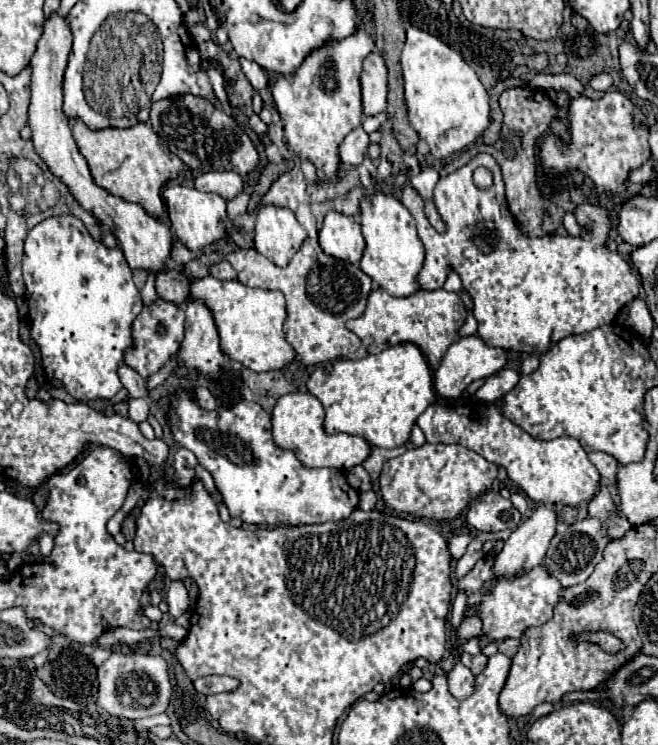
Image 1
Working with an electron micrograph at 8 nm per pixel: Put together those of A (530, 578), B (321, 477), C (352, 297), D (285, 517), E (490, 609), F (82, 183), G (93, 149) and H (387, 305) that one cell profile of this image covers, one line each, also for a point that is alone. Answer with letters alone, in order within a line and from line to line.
A E
B D
C
F
G
H

